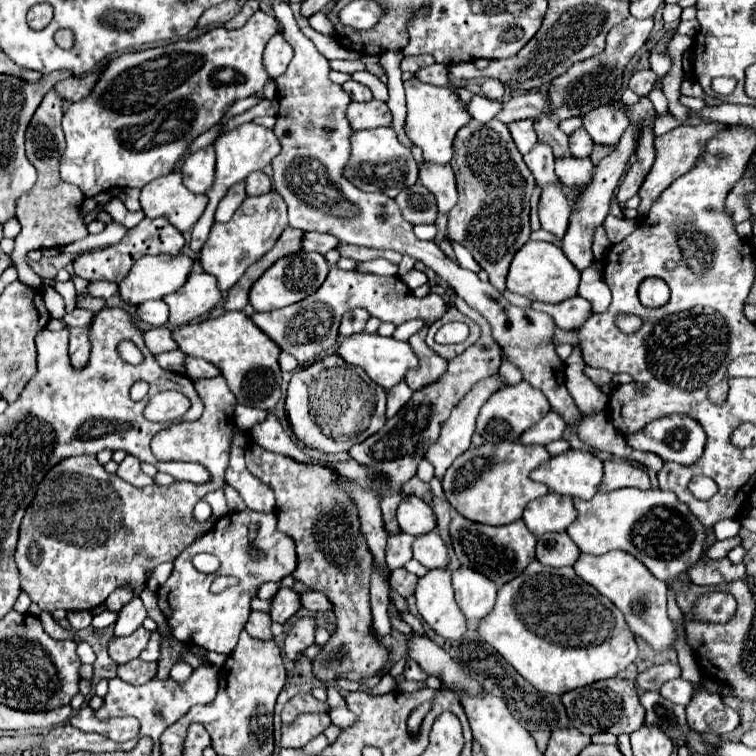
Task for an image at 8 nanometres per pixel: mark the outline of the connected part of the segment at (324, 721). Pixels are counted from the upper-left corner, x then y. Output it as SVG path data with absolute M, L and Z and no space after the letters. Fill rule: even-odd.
M327 713L319 715L299 715L293 723L281 727L281 747L303 747L313 737L321 735L331 725Z

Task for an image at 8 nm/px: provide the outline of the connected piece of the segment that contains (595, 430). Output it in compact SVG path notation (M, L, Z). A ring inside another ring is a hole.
M605 413L601 417L585 417L581 421L581 425L577 427L577 435L583 443L587 443L593 449L607 451L607 453L627 459L627 461L637 461L637 463L645 465L647 469L653 469L655 473L659 473L663 467L663 461L655 453L645 453L645 451L637 451L637 449L629 447L623 441L623 435L613 429L611 419L605 417Z

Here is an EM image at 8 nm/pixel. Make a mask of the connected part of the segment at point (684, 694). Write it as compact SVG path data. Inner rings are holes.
M673 679L673 681L667 681L661 691L659 691L665 699L669 699L671 703L677 703L677 705L687 705L691 701L691 695L693 695L693 687L689 681L685 679Z

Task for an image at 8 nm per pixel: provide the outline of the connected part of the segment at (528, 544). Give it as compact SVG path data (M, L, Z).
M455 515L449 525L449 535L453 543L453 551L463 567L469 567L473 571L483 573L491 581L495 581L499 587L507 581L515 579L523 569L535 559L535 543L537 537L525 527L525 523L519 519L517 523L505 525L505 527L491 527L481 525L465 519L463 515Z

